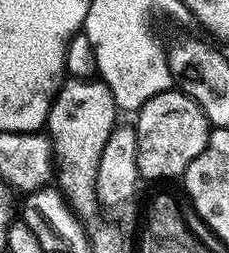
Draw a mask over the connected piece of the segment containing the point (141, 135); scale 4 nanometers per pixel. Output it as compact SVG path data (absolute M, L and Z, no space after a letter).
M170 88L151 96L147 104L136 111L137 128L137 172L145 178L180 179L185 169L203 152L211 129L207 116L191 96L179 88Z

